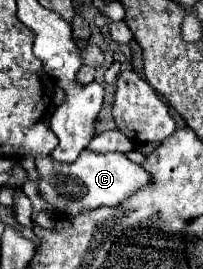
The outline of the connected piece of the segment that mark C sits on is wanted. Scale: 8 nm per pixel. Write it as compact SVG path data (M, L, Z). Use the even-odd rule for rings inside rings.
M84 150L76 162L64 164L52 156L34 158L38 172L38 192L40 196L64 214L80 214L82 210L96 210L100 206L116 206L128 194L134 194L140 186L146 186L148 172L142 166L130 162L122 152L96 154Z

